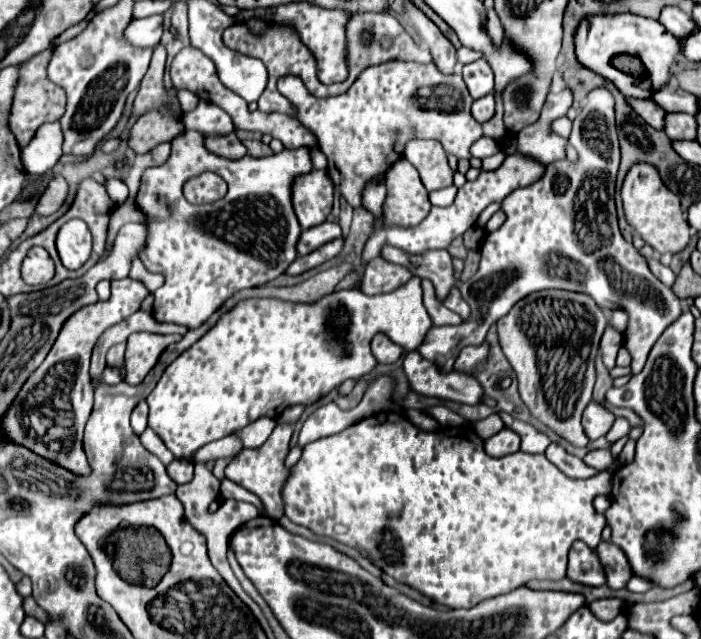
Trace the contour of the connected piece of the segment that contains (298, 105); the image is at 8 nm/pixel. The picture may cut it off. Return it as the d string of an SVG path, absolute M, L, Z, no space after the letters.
M388 61L372 65L354 81L354 85L346 93L338 97L318 99L304 87L298 77L292 75L280 79L278 91L296 109L296 119L312 133L316 133L320 149L328 157L328 175L332 177L334 187L346 197L352 207L362 205L364 185L386 173L386 169L402 157L404 143L408 143L410 139L422 139L422 135L428 135L430 139L440 141L446 153L452 153L458 159L470 159L470 145L482 137L482 127L480 123L476 123L476 119L472 119L470 113L474 99L470 97L462 75L440 75L434 63L420 65L414 61Z

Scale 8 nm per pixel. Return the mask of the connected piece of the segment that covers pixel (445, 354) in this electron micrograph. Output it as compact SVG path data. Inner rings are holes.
M598 87L588 93L586 105L574 119L570 145L578 151L578 161L572 163L564 159L546 165L544 175L536 183L512 191L502 201L504 211L496 211L486 223L488 235L480 249L480 269L460 285L462 297L470 305L470 317L460 325L433 326L418 347L420 355L434 361L442 371L452 369L462 347L484 343L490 325L504 317L516 301L542 289L586 293L602 309L624 309L628 313L628 327L622 337L624 347L632 355L632 373L638 373L644 367L656 339L682 315L684 307L680 299L670 287L660 283L652 271L648 271L646 259L632 243L624 241L618 229L614 193L620 167L620 147L614 119L614 97L608 89ZM576 205L578 211L594 211L594 253L586 253L576 235ZM552 255L564 265L566 277L552 277L548 273Z

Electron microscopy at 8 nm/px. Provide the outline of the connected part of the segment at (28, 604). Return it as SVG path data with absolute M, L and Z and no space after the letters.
M26 597L26 599L24 599L24 611L26 611L26 615L32 615L32 617L36 617L36 619L42 621L42 623L48 621L48 615L34 603L32 597Z

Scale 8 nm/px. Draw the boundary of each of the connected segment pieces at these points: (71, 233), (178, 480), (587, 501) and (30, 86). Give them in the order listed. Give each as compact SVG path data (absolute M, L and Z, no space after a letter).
M70 219L64 223L56 237L56 249L66 269L80 269L92 251L90 229L82 219Z
M174 459L170 465L166 465L166 473L176 485L184 485L192 481L192 467L194 467L192 461Z
M380 411L380 413L374 413L374 415L358 421L356 425L344 429L338 435L330 435L330 437L318 439L314 443L308 443L304 447L300 461L292 467L292 475L286 481L282 495L284 495L284 503L286 503L286 517L292 523L304 525L318 535L334 537L340 543L348 543L350 547L354 547L362 555L366 555L384 573L388 573L390 577L394 577L400 583L406 583L406 585L418 589L420 593L424 593L426 597L432 597L440 605L446 605L450 609L470 609L488 597L496 597L496 595L508 593L512 589L518 589L522 583L528 583L532 579L560 580L565 577L568 554L574 541L584 541L592 549L598 547L600 533L606 525L606 519L604 519L604 515L596 513L592 499L596 495L608 495L608 493L610 493L608 471L602 471L602 473L598 473L590 479L584 479L584 481L576 481L576 479L566 477L556 465L552 465L546 459L546 455L530 455L530 453L518 451L518 453L512 453L512 455L506 455L500 459L490 457L484 451L484 441L476 435L472 425L444 427L436 433L426 433L426 431L412 427L412 423L408 423L408 419L404 419L404 415L400 415L400 413Z
M52 43L46 51L42 51L40 55L34 55L32 59L24 61L20 65L20 73L18 73L18 85L16 85L16 91L14 91L14 99L12 99L12 109L10 109L10 129L12 133L16 135L20 147L28 145L30 139L36 135L36 129L48 121L58 121L64 111L66 111L66 95L64 91L52 83L46 75L46 67L50 63L50 57L52 57L52 51L56 49L56 45Z

